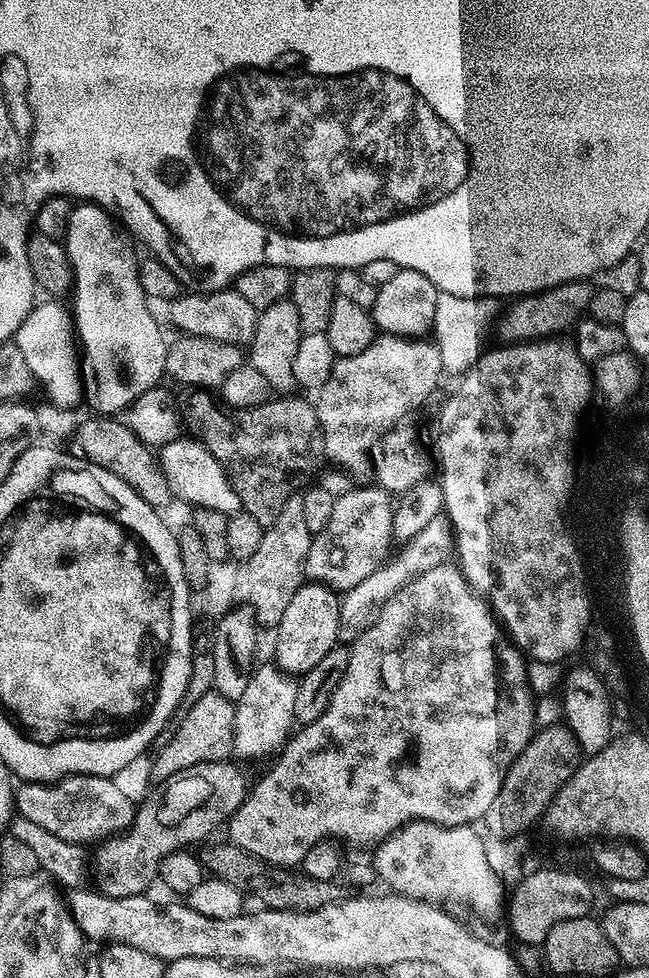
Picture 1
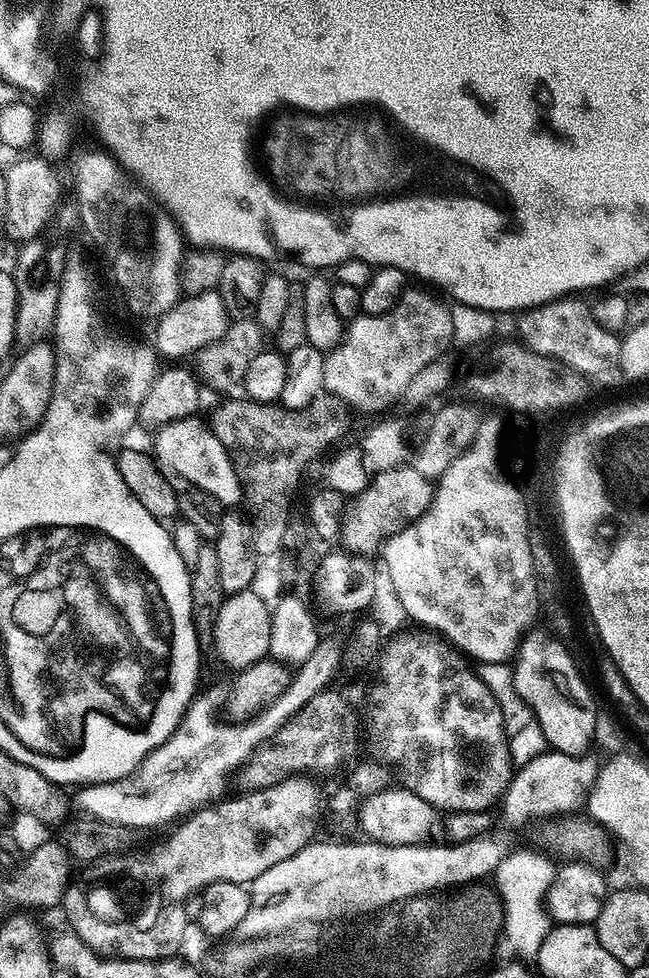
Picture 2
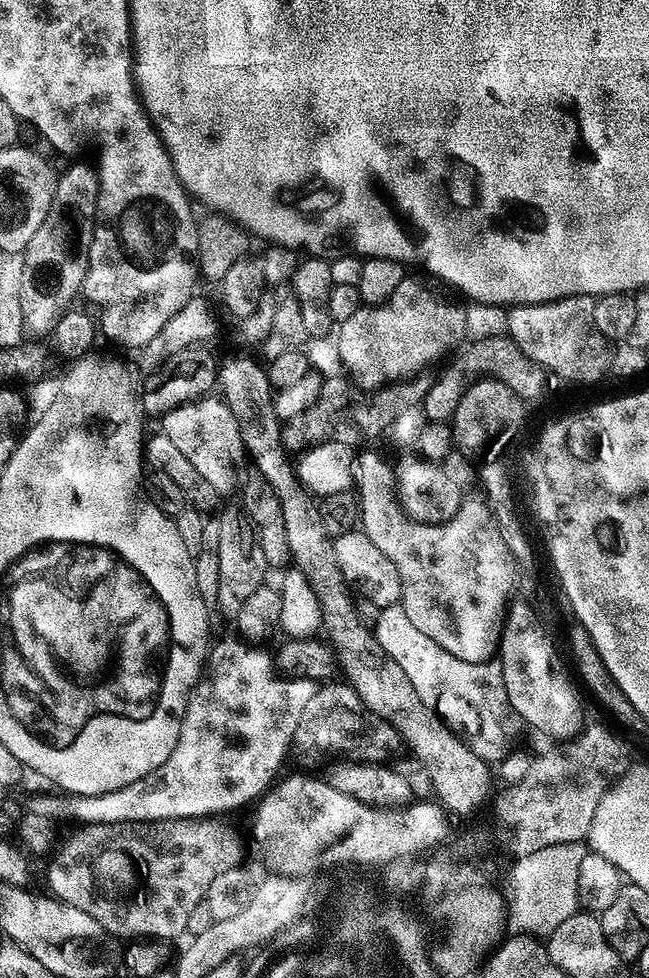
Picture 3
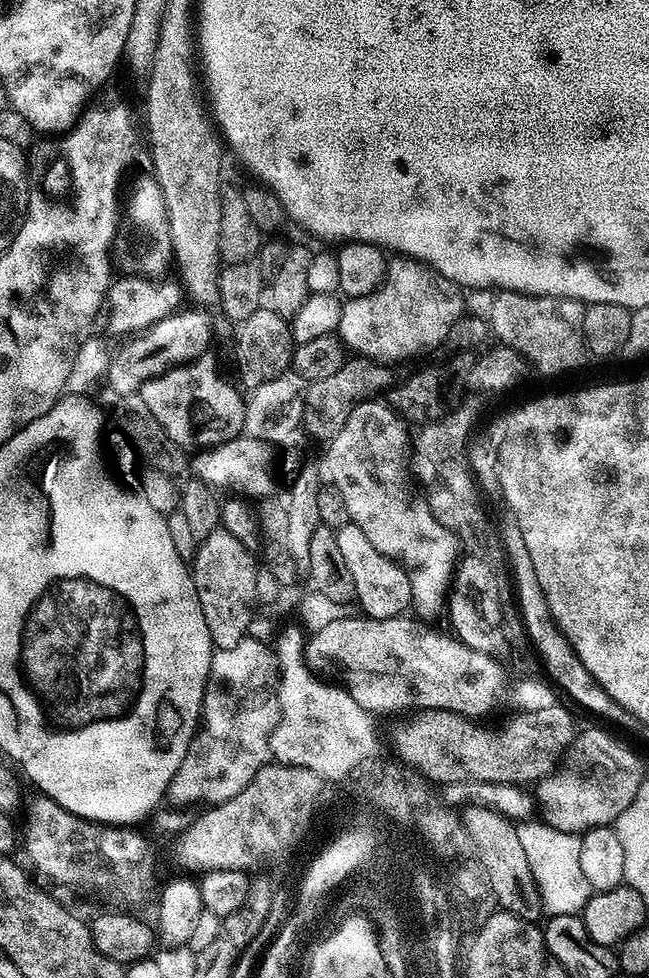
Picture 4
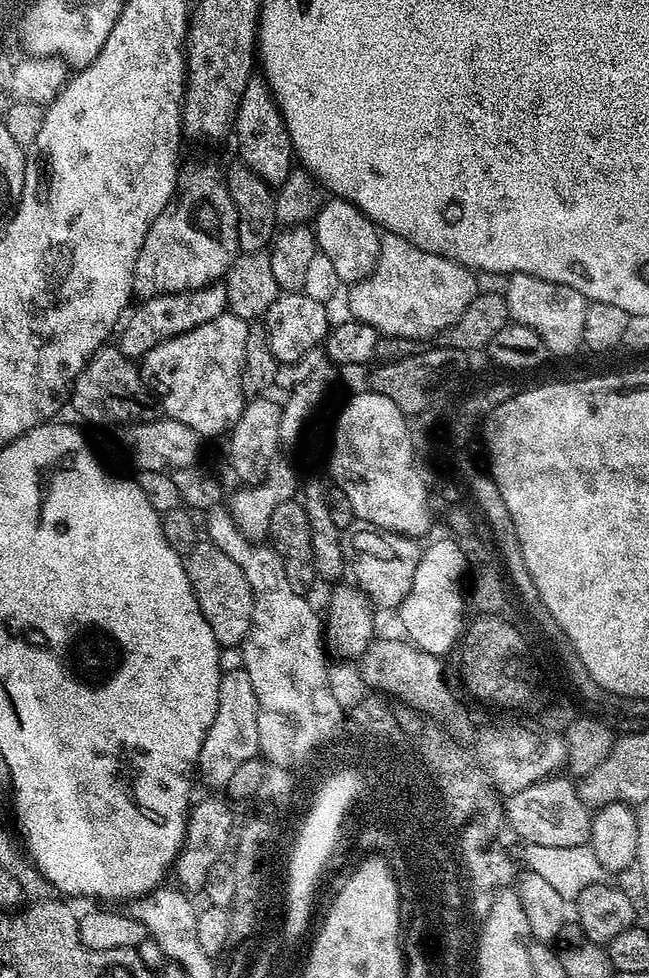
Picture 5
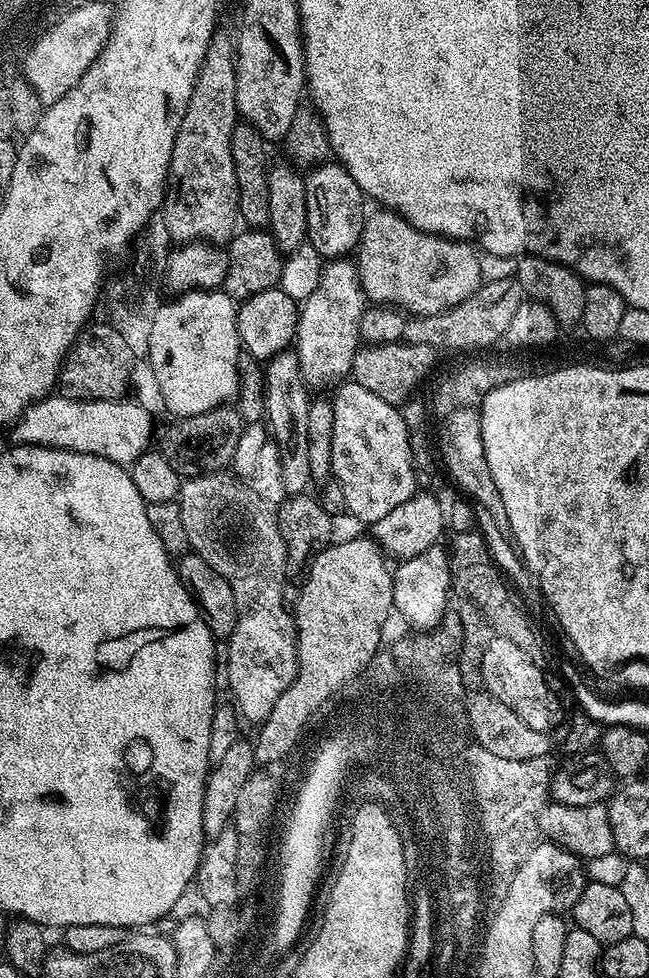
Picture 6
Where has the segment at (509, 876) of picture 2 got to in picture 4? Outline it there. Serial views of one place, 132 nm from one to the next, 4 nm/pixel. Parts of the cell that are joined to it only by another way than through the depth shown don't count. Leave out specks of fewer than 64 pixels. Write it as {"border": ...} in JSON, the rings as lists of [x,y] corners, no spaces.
{"border":[[[536,818],[519,821],[516,829],[539,888],[543,911],[549,917],[581,913],[593,891],[582,871],[580,836],[553,829]]]}

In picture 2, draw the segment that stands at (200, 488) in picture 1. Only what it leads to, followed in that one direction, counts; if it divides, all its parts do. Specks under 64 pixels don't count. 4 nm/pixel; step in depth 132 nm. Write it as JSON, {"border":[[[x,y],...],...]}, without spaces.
{"border":[[[199,415],[187,416],[178,422],[170,422],[162,426],[155,433],[157,461],[169,473],[177,472],[185,481],[185,485],[201,488],[206,494],[218,498],[218,502],[225,506],[236,506],[243,499],[243,488],[232,465],[230,454],[226,446],[212,433],[207,423],[200,421]]]}

